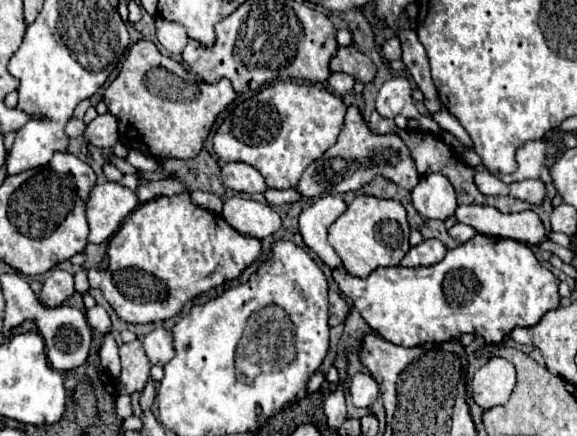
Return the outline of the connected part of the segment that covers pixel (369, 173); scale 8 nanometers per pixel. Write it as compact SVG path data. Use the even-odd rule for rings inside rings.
M351 105L345 115L345 127L341 131L339 141L321 157L323 167L307 167L297 191L303 193L303 197L315 197L323 191L357 191L363 185L367 185L375 177L385 177L387 181L413 191L413 187L419 183L419 175L413 163L413 157L409 155L409 147L403 143L399 135L377 135L369 129L365 123L361 111ZM357 165L357 167L355 167Z

